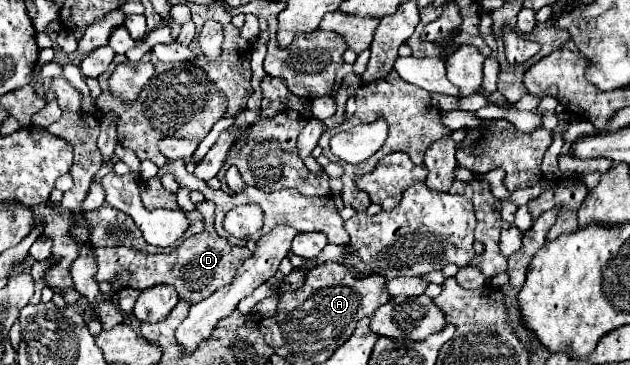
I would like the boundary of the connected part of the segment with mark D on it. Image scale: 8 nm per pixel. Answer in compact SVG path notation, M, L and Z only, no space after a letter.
M205 200L201 204L197 204L197 210L203 214L203 224L205 230L199 234L189 236L181 246L177 246L173 252L169 254L147 254L147 252L135 252L127 246L111 246L111 248L89 248L93 250L95 258L97 258L97 280L111 280L115 274L119 274L121 270L129 270L131 272L131 280L127 282L127 286L131 288L151 288L155 284L167 282L167 284L175 284L179 298L191 300L193 304L211 296L217 288L229 284L233 280L233 276L237 274L237 270L241 268L241 264L249 258L251 250L249 248L239 248L227 242L227 238L221 238L215 228L213 228L213 216L215 216L215 204Z

